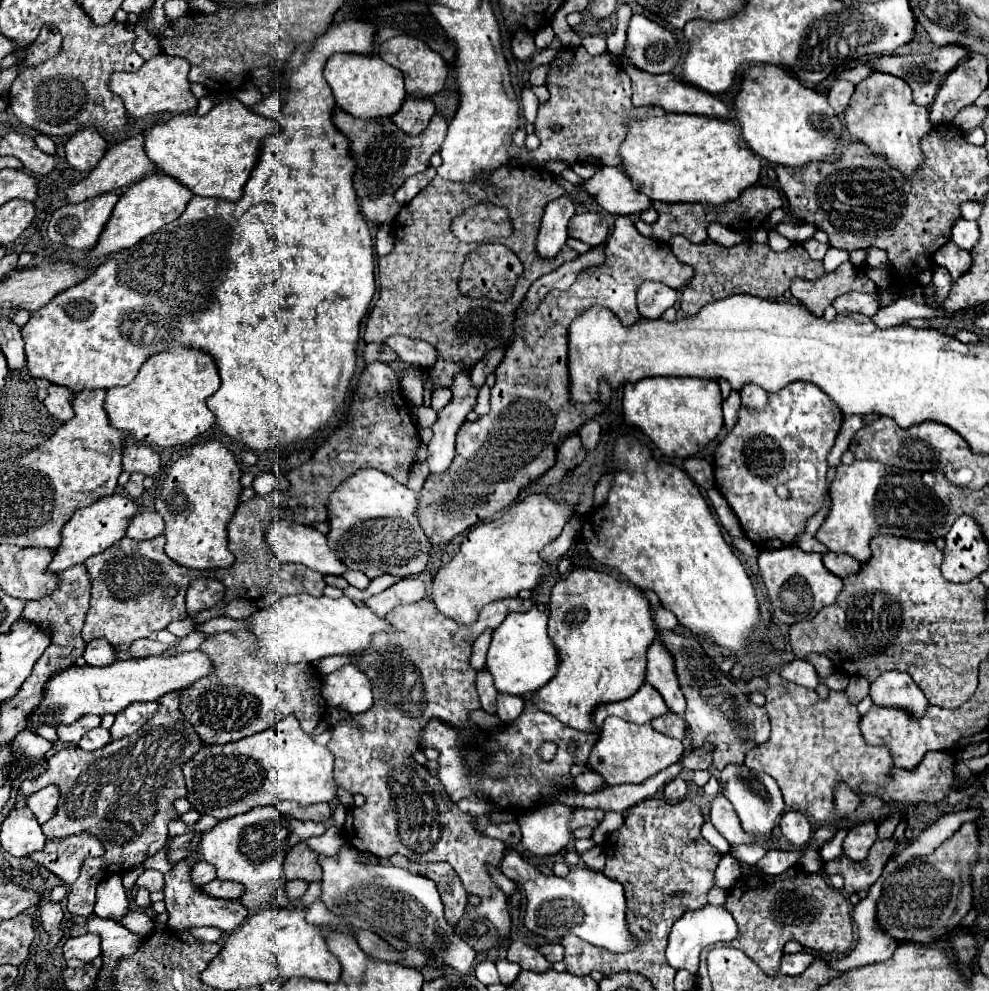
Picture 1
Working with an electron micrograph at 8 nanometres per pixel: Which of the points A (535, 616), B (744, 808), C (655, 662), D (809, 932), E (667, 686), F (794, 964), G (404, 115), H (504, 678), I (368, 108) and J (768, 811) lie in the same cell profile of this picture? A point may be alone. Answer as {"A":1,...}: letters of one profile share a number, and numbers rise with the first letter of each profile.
{"A":1,"B":2,"C":3,"D":4,"E":3,"F":5,"G":6,"H":1,"I":7,"J":2}

